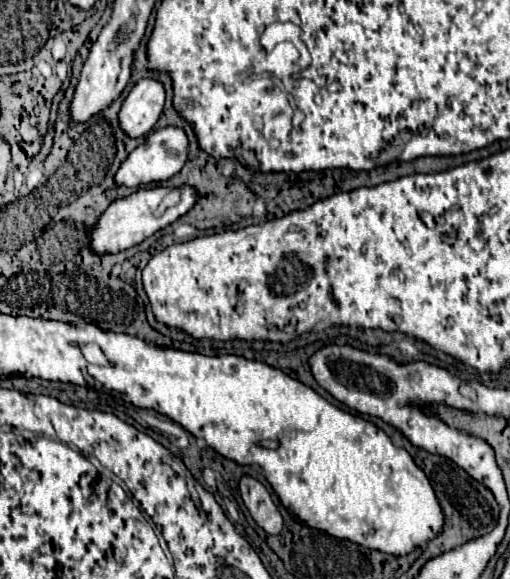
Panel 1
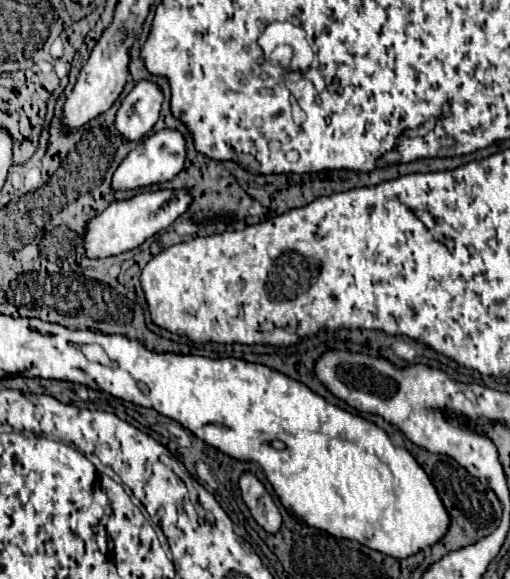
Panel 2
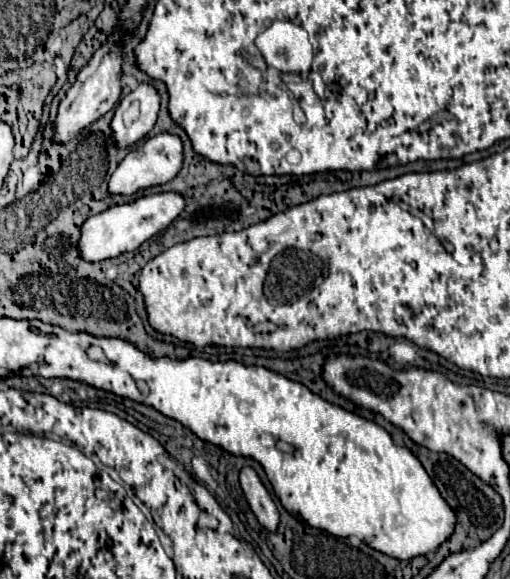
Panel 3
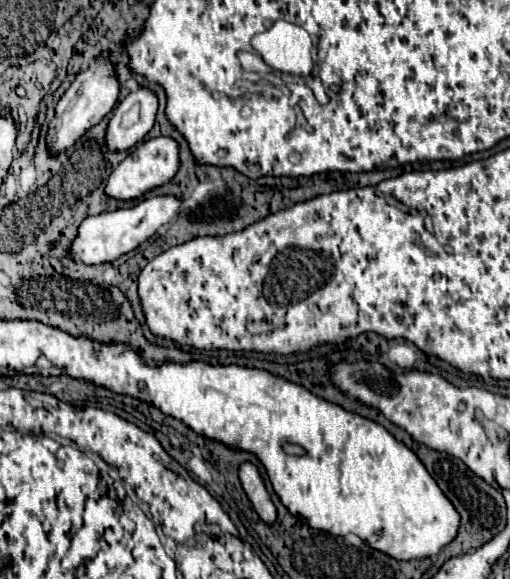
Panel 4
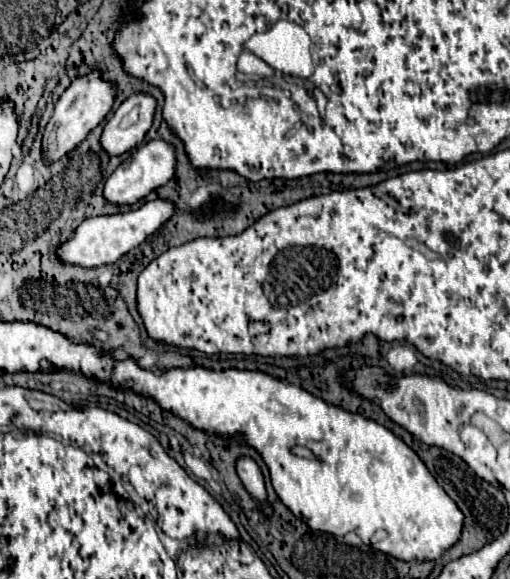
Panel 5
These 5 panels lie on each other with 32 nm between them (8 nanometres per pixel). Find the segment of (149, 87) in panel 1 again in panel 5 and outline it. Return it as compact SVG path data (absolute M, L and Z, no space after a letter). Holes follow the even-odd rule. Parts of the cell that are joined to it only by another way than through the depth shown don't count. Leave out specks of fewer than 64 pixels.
M134 94L106 122L100 146L110 156L120 156L136 148L150 130L156 110L156 100L148 94Z

